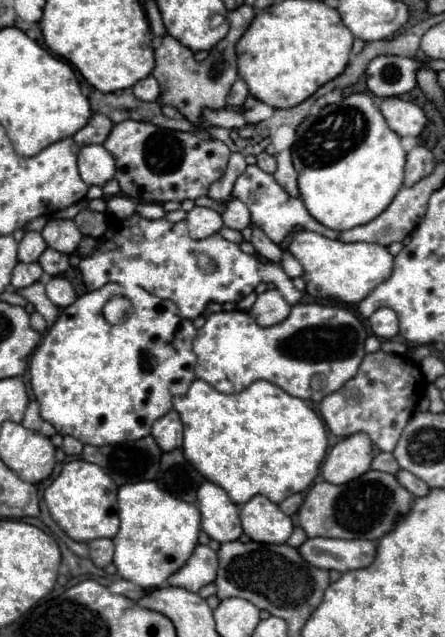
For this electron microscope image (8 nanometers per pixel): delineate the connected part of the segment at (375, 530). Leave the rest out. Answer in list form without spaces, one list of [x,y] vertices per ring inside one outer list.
[[[368,471],[346,485],[332,485],[326,481],[312,485],[298,511],[298,521],[308,537],[376,541],[394,527],[396,515],[406,513],[410,505],[412,495],[398,485],[394,475],[382,471]]]

